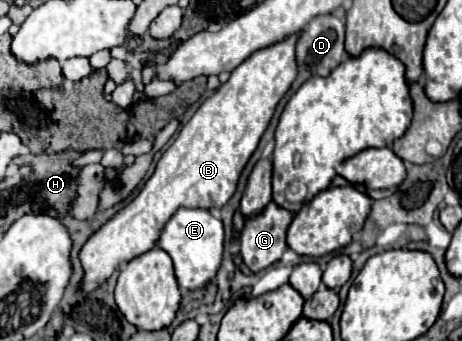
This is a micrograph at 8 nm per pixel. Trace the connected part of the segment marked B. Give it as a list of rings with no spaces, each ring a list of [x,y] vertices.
[[[298,34],[288,36],[276,46],[254,52],[246,62],[232,70],[230,80],[196,110],[188,124],[184,124],[136,198],[102,224],[80,248],[78,258],[84,270],[80,288],[84,292],[94,292],[120,266],[156,248],[164,224],[178,208],[222,208],[232,198],[238,178],[258,148],[276,104],[296,78],[296,42]]]

